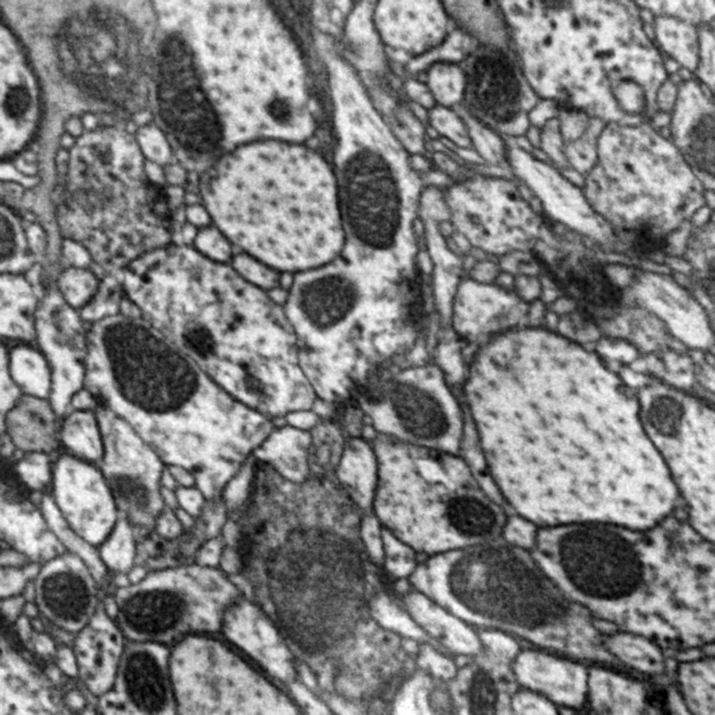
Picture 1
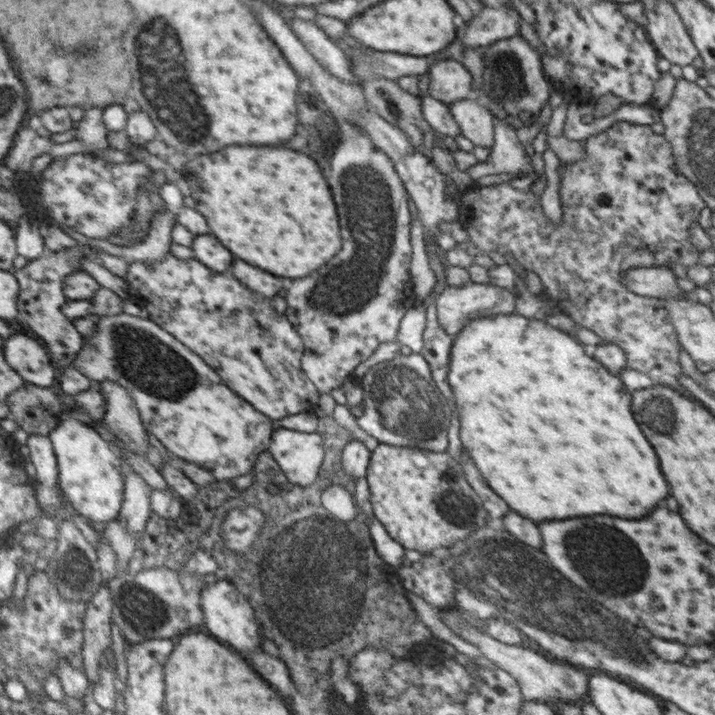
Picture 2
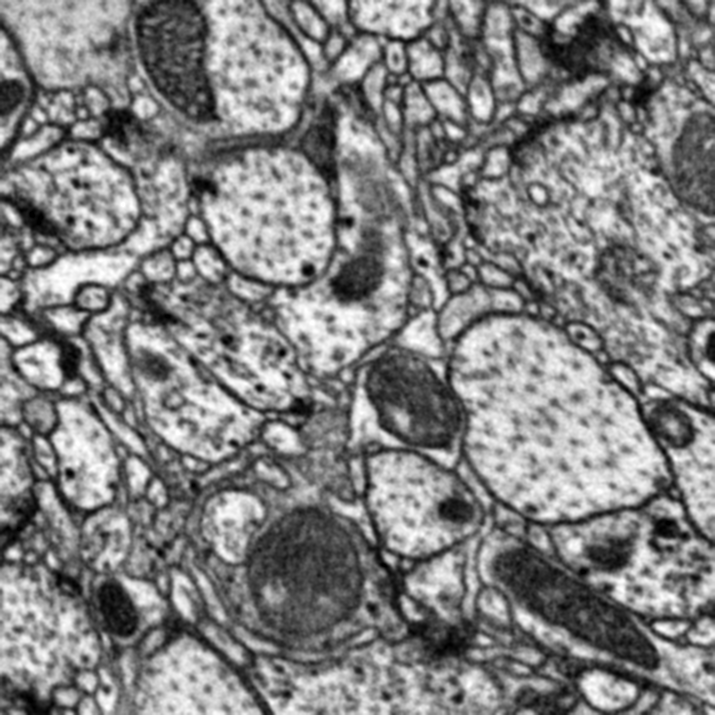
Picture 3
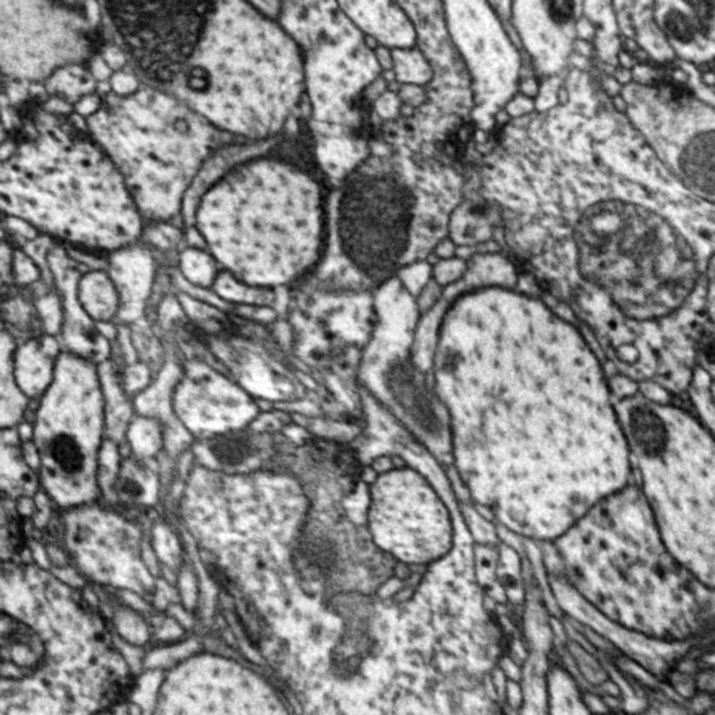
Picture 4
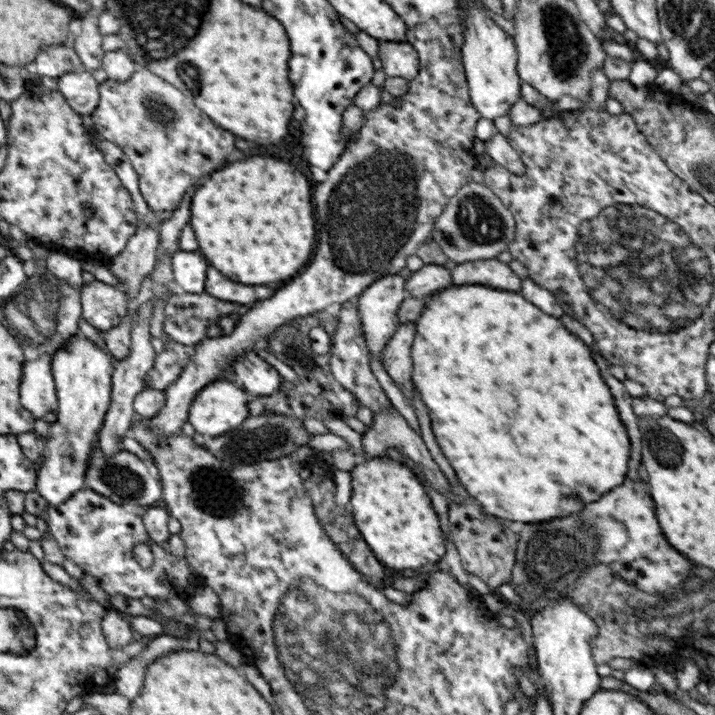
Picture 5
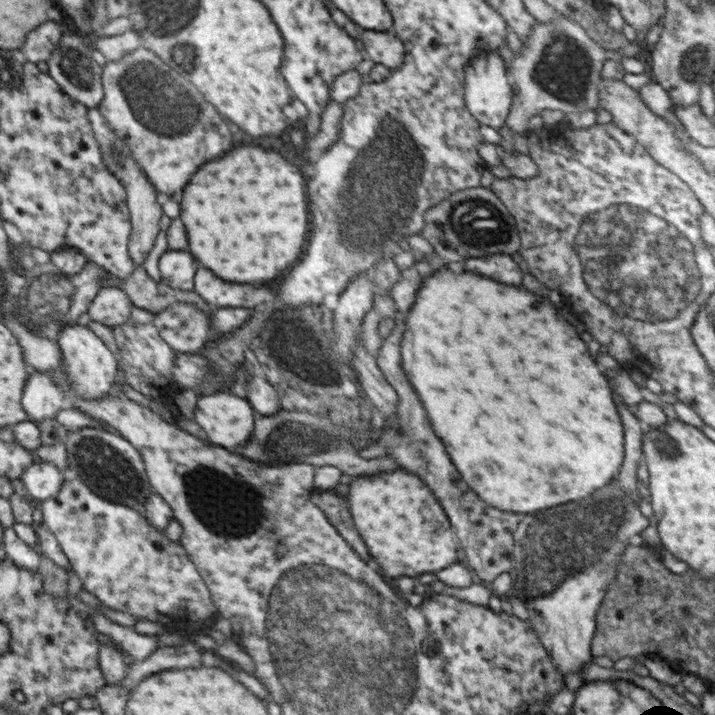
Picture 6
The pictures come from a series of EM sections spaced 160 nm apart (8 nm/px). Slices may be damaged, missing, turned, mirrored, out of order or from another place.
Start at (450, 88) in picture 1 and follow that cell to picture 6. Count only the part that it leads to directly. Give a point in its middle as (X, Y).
(383, 48)

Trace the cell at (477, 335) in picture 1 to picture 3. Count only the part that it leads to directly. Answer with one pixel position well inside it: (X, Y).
(463, 310)

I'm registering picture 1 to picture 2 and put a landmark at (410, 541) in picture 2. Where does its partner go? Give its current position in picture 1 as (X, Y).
(414, 547)

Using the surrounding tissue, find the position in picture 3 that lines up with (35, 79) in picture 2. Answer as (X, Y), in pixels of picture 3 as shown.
(49, 72)

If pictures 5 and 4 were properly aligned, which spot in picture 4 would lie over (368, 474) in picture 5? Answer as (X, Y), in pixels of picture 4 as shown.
(381, 483)

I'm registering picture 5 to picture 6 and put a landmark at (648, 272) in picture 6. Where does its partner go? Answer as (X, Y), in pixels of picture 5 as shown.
(656, 278)

